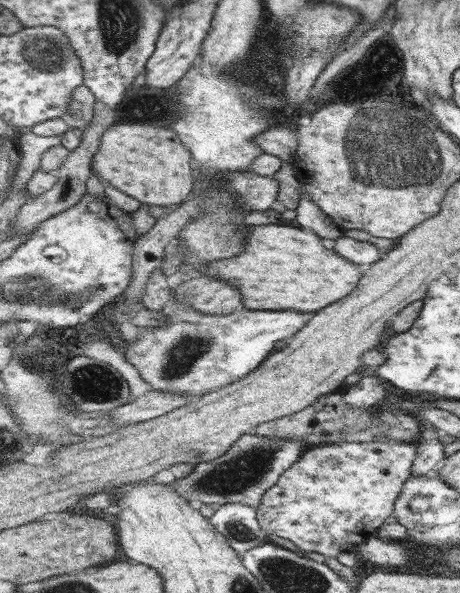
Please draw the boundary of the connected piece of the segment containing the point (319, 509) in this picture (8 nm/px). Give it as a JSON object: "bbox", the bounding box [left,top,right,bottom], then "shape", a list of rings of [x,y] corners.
{"bbox":[256,442,417,557],"shape":[[[349,442],[307,446],[297,462],[283,473],[277,483],[263,493],[256,506],[256,519],[262,532],[292,542],[305,552],[314,552],[326,557],[337,557],[351,552],[355,544],[365,543],[367,538],[359,534],[375,534],[383,522],[363,522],[373,518],[387,518],[394,512],[396,497],[403,484],[409,480],[414,458],[417,456],[415,442]]]}

